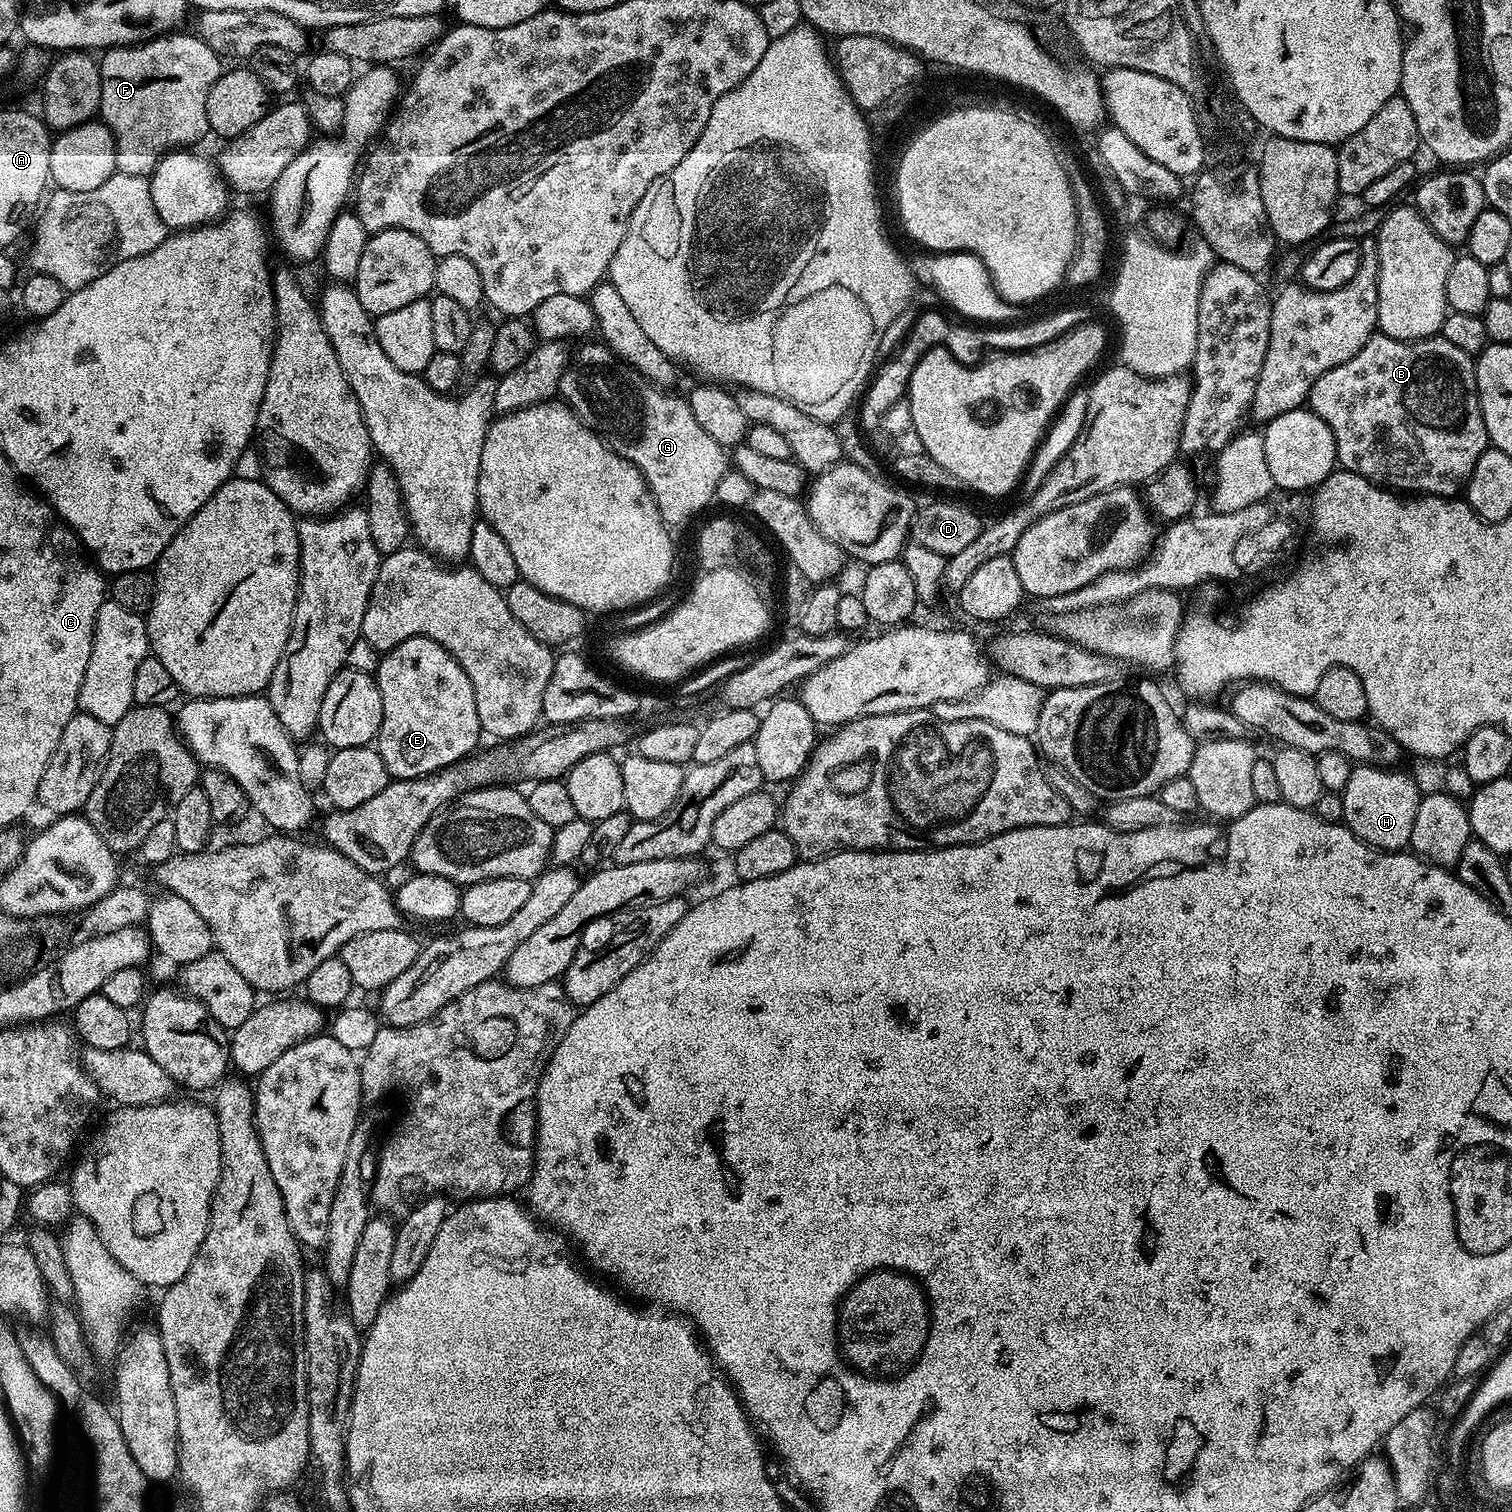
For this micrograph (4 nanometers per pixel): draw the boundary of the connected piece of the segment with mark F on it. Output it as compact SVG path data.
M176 30L171 34L154 36L151 40L146 40L142 44L113 46L99 57L100 77L102 78L102 102L100 103L98 116L101 121L107 124L113 134L113 138L116 140L117 173L125 172L128 175L140 175L148 178L152 175L156 164L164 157L165 153L179 149L181 146L196 146L192 144L198 143L204 135L209 135L210 129L208 119L206 118L206 98L210 94L214 82L220 77L222 71L222 65L220 64L222 64L222 60L214 50L210 50L210 46L206 46L206 42L200 40L199 36L195 34L183 36L182 33L183 31Z

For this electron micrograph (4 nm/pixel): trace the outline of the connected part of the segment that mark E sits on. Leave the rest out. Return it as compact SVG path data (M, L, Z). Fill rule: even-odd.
M423 634L414 638L406 638L406 642L394 646L381 655L380 665L374 675L378 690L382 694L382 726L376 735L374 747L376 753L382 758L382 762L386 762L386 770L392 780L417 780L420 776L430 776L433 772L438 772L441 768L449 768L451 764L457 764L459 760L465 759L477 751L476 743L479 742L480 736L482 737L482 729L479 724L478 702L474 694L474 686L470 682L470 678L466 678L466 670L462 670L462 666L458 666L456 659L438 642L434 642Z

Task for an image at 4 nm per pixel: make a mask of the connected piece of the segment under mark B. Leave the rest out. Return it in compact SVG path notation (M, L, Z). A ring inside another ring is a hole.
M1373 334L1366 342L1366 346L1362 346L1362 350L1358 350L1358 354L1350 358L1350 362L1342 362L1342 366L1334 366L1334 370L1326 370L1326 374L1322 374L1318 382L1314 382L1306 404L1311 412L1322 418L1322 422L1326 422L1326 426L1330 426L1336 443L1337 465L1343 471L1364 476L1372 483L1389 490L1403 490L1408 494L1455 497L1459 493L1456 491L1459 488L1461 491L1467 485L1478 458L1490 446L1486 434L1486 422L1482 418L1482 410L1478 402L1476 366L1473 357L1458 350L1458 346L1453 346L1451 342L1446 342L1439 334L1427 340L1395 340L1383 334Z

